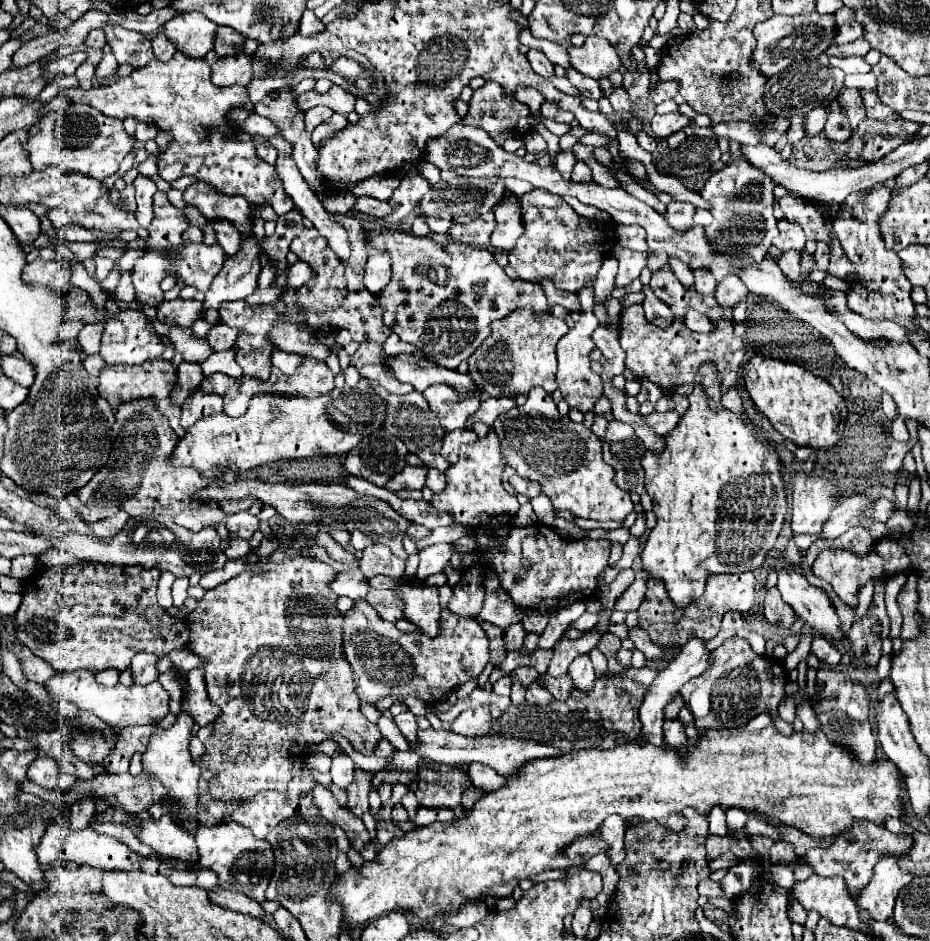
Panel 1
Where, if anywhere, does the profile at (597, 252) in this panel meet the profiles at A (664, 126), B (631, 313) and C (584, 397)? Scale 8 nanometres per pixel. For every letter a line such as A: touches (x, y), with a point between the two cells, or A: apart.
A: apart
B: apart
C: touches (585, 285)

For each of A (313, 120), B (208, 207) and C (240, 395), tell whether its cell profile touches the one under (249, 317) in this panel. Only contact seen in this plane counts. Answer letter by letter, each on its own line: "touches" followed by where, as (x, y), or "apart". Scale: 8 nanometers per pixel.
A: apart
B: apart
C: touches (252, 378)

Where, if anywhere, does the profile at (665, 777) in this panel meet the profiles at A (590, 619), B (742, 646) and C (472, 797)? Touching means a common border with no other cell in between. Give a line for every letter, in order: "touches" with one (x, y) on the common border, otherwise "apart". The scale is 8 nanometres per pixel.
A: apart
B: touches (747, 720)
C: touches (474, 805)

